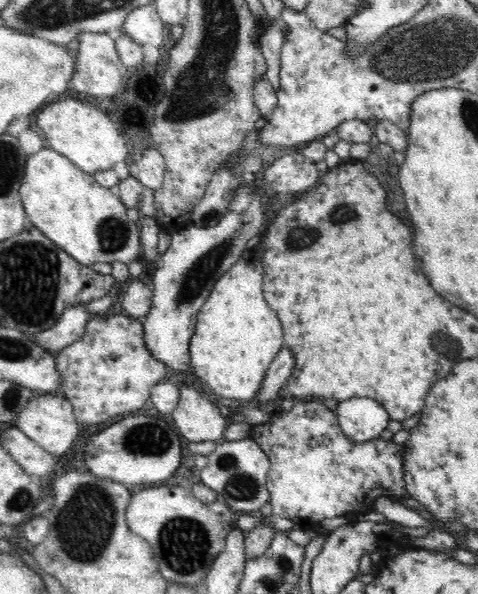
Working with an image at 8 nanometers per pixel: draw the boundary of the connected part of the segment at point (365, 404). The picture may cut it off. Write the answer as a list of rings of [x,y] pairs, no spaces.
[[[352,397],[337,405],[337,420],[351,443],[380,437],[390,423],[389,413],[375,399]]]

